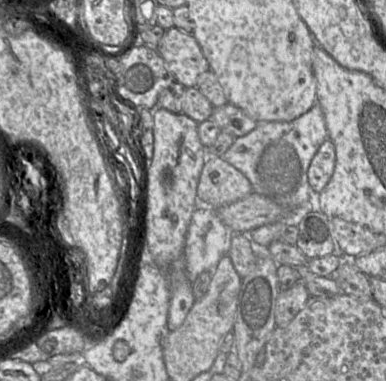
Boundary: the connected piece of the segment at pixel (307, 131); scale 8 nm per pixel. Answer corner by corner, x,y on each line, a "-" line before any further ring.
318,103
292,121
258,121
256,127
245,136
235,138
230,148
221,156
250,181
253,192
270,198
284,209
284,216
278,221
249,232
250,239
262,246
269,245
281,238
287,225
296,225
309,211
318,210
315,205
315,193
308,182
308,168
319,147
328,139
323,111

